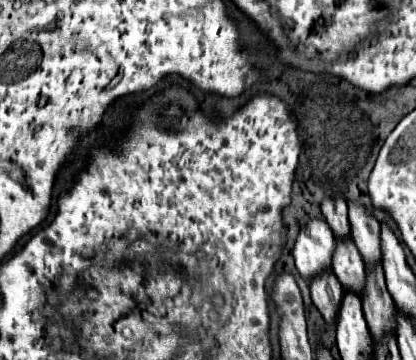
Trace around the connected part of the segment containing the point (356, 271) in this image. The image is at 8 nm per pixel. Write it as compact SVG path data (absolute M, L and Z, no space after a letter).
M351 236L335 240L331 266L343 288L353 288L353 292L359 294L359 280L363 280L363 258Z

